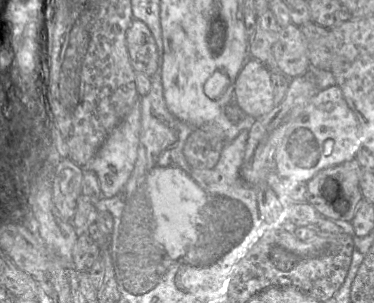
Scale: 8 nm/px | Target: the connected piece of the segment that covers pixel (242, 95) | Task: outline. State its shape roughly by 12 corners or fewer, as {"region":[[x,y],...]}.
{"region":[[256,59],[242,67],[234,101],[258,119],[274,107],[271,73]]}

